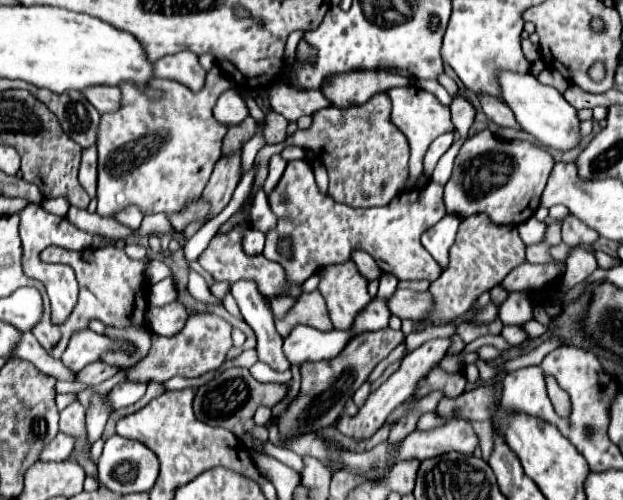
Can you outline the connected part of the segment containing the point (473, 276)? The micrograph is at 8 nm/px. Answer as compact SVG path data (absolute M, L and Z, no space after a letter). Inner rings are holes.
M476 214L462 220L454 246L450 248L450 266L444 274L430 284L430 292L436 300L434 308L424 324L444 326L464 315L482 292L500 284L508 272L524 262L524 244L514 226L496 226L486 214Z

